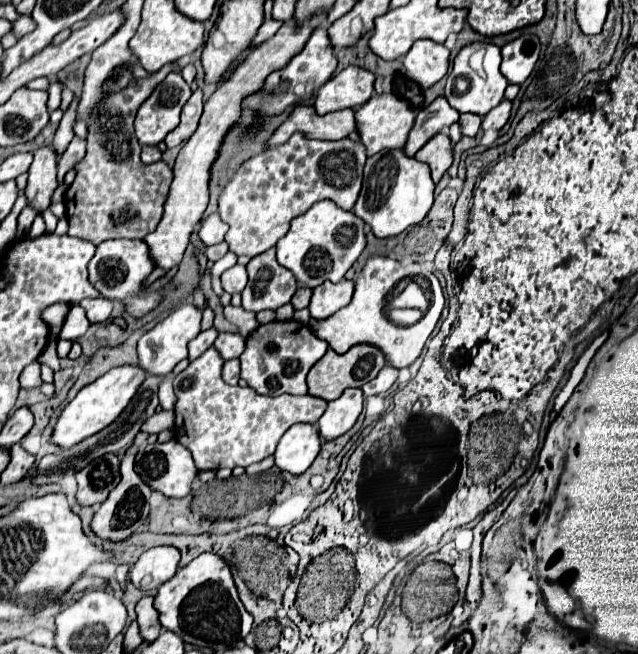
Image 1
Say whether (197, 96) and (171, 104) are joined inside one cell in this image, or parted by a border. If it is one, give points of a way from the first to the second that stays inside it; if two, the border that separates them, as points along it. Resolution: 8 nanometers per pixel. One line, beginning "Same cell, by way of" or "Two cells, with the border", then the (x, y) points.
Two cells, with the border (164, 142), (166, 135), (180, 124), (182, 108), (193, 92)

